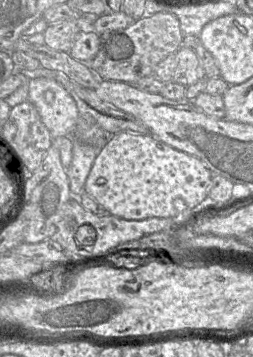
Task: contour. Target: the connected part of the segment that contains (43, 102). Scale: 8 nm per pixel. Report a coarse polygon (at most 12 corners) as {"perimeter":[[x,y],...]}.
{"perimeter":[[56,81],[28,82],[52,140],[73,136],[79,112]]}

